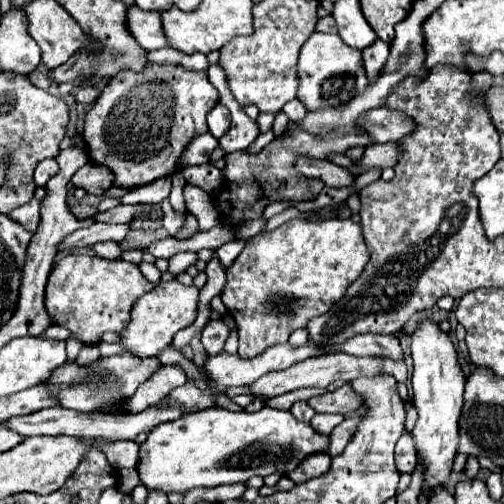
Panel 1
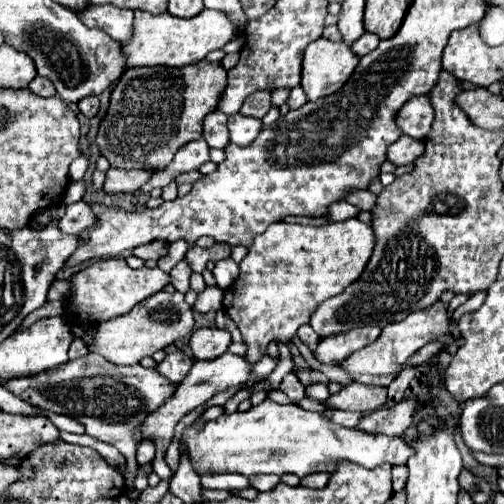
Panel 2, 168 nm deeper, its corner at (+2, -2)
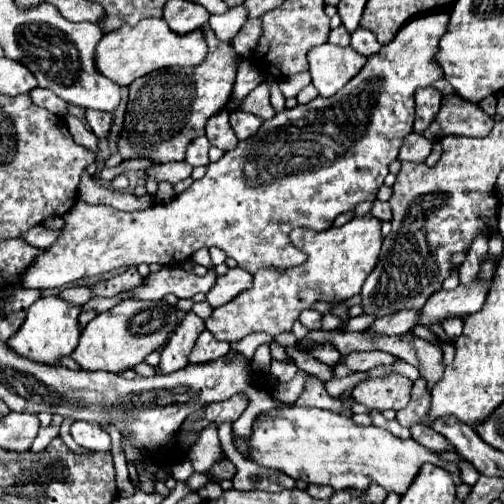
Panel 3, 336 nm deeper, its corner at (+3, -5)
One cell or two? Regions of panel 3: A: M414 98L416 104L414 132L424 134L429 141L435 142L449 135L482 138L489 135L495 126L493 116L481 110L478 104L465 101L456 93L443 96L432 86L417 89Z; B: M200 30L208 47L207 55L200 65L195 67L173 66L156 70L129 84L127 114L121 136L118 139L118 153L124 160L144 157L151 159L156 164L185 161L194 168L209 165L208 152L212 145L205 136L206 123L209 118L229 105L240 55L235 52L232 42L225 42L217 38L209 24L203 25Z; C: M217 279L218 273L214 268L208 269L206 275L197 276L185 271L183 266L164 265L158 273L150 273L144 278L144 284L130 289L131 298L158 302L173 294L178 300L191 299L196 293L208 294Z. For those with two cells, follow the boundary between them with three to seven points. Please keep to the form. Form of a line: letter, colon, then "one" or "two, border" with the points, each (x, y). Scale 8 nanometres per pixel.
A: two, border (443, 96), (440, 107), (431, 122), (424, 129), (424, 133)
B: two, border (204, 136), (197, 136), (186, 147), (184, 160)
C: one

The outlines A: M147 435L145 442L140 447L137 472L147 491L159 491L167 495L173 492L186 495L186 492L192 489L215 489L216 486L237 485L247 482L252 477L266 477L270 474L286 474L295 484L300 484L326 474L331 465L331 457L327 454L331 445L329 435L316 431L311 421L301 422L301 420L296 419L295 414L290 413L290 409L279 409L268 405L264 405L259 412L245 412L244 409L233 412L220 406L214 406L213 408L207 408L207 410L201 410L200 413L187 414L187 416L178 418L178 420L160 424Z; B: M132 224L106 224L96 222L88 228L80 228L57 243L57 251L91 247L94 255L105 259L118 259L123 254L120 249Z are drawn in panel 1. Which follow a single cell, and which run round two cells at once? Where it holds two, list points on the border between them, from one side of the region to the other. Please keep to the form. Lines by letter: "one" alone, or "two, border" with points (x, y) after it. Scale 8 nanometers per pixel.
A: two, border (326, 453), (313, 453), (287, 474)
B: two, border (119, 243), (108, 239), (97, 241), (91, 247)

